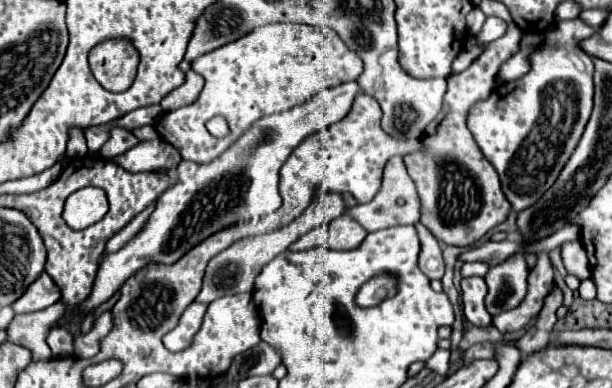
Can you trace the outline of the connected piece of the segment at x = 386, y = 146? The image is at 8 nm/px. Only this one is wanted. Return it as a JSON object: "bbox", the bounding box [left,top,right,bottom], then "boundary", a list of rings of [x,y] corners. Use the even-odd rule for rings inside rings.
{"bbox":[274,93,422,227],"boundary":[[[358,93],[350,113],[328,127],[326,131],[318,131],[308,135],[286,159],[280,169],[280,197],[282,207],[274,211],[274,225],[282,227],[296,219],[312,201],[314,191],[328,189],[333,193],[350,193],[358,203],[368,203],[376,191],[380,189],[382,169],[386,161],[394,155],[408,155],[410,151],[422,151],[422,139],[394,139],[386,135],[380,125],[382,109],[380,103],[374,101],[372,95]]]}

